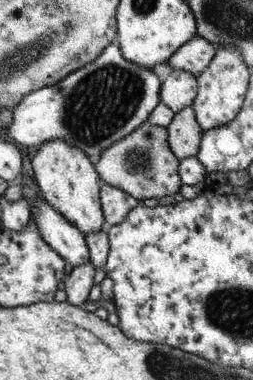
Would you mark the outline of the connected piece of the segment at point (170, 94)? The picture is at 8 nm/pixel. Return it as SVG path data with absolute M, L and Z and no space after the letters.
M180 69L163 73L160 97L174 114L191 106L197 93L198 81L194 74Z

